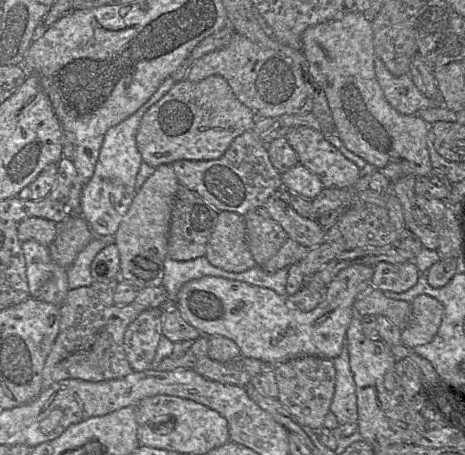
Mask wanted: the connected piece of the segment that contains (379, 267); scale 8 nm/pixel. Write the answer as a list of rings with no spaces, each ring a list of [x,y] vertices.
[[[413,261],[403,264],[380,262],[374,266],[371,284],[382,292],[402,293],[417,283],[419,275]]]

